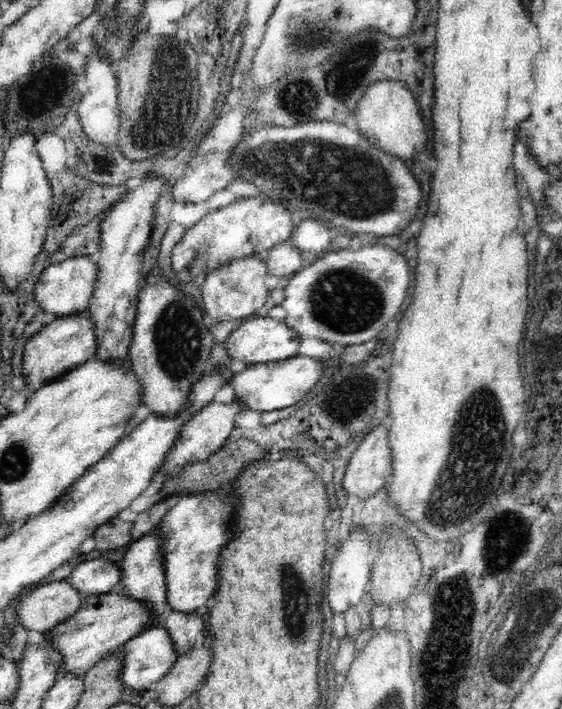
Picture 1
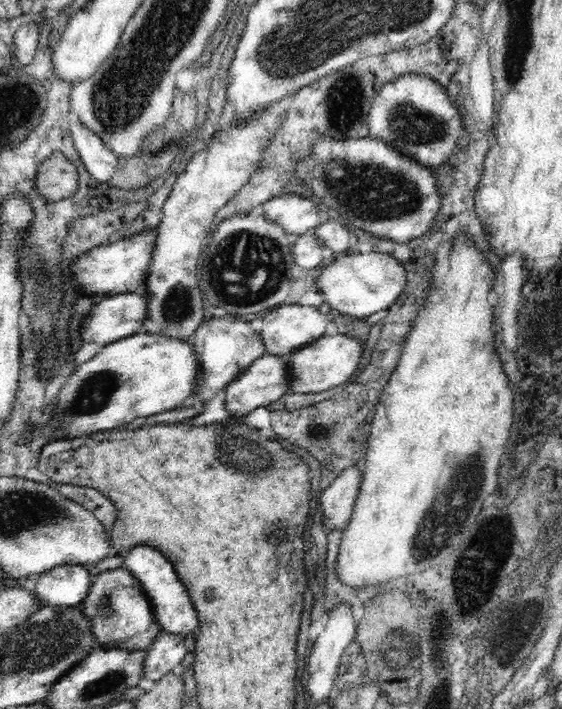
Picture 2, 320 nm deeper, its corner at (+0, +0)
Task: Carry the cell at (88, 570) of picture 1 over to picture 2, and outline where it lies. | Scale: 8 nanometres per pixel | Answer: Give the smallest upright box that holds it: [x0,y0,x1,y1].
[33,565,93,606]

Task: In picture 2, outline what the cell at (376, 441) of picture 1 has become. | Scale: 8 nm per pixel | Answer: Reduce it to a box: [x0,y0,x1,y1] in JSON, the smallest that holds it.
[322,464,362,531]

